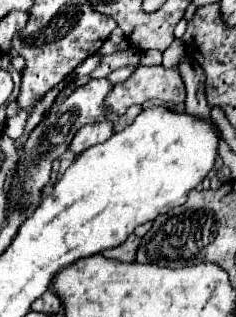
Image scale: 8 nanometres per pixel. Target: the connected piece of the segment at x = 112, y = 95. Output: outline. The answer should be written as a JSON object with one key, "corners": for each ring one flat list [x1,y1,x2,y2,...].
{"corners":[[137,66,127,80,115,84,107,94,107,108,113,114,125,114,129,106,147,100,161,100,183,110,185,86,179,72,163,66]]}

